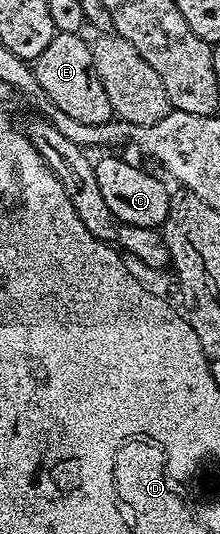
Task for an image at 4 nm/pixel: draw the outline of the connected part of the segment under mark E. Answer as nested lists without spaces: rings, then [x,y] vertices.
[[[56,33],[55,38],[41,52],[41,56],[34,59],[33,69],[35,79],[45,88],[49,100],[65,112],[65,116],[73,116],[81,124],[105,124],[112,121],[113,115],[109,96],[105,96],[105,88],[101,80],[95,75],[91,46],[79,40],[76,34]]]

